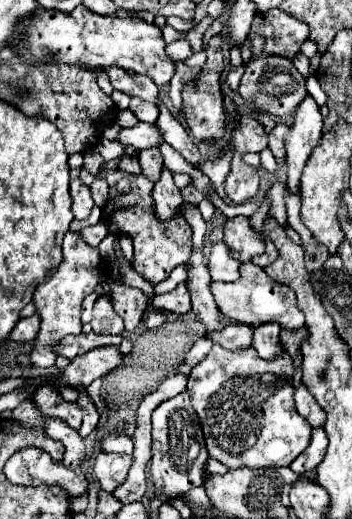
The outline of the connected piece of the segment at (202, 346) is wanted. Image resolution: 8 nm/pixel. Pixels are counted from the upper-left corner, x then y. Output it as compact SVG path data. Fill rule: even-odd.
M200 338L200 340L194 342L194 346L188 350L184 362L180 364L180 366L184 366L184 374L186 374L186 376L190 374L190 370L192 370L198 362L202 362L202 360L208 356L210 346L212 346L212 342L208 342L208 338Z

